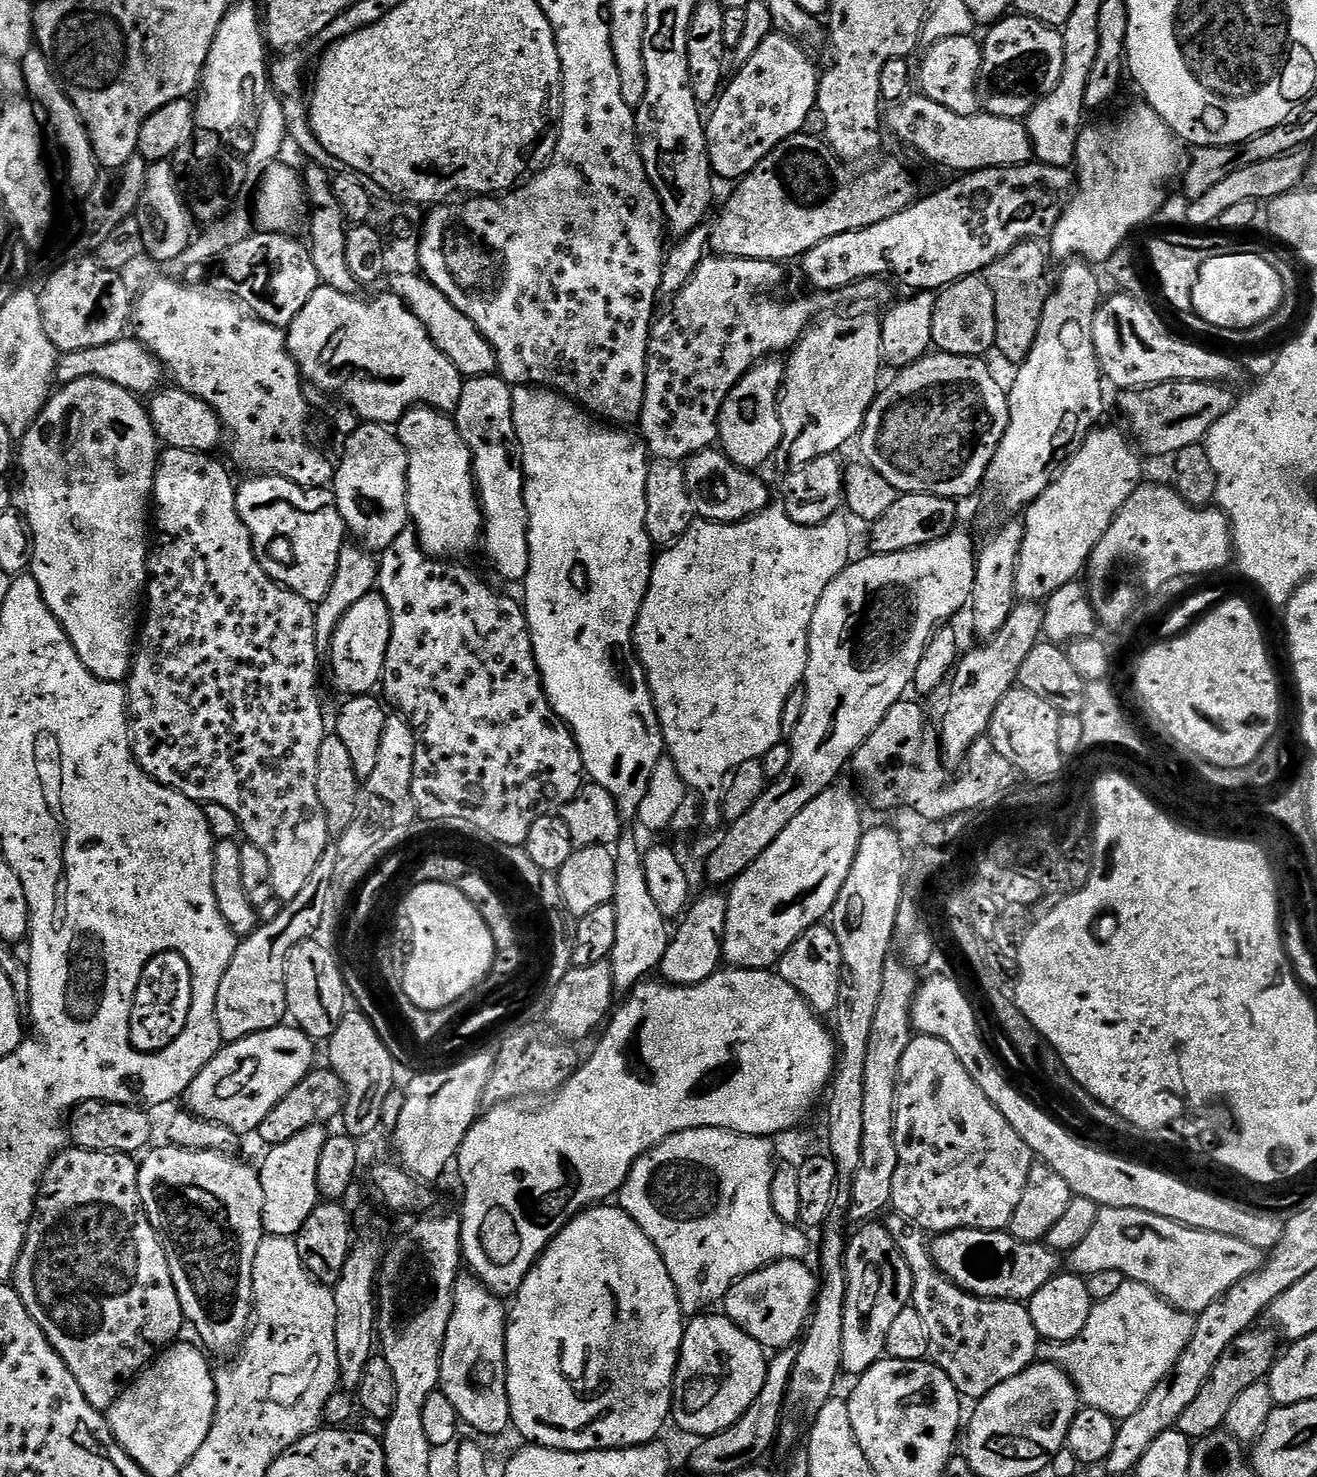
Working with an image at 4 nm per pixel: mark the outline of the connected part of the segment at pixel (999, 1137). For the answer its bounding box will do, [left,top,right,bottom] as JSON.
[891,1034,1034,1234]

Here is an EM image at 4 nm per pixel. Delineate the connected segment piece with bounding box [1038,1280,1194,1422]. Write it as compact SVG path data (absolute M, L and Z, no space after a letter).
M1125 1280L1124 1284L1116 1293L1105 1300L1097 1300L1090 1310L1090 1318L1086 1318L1086 1326L1082 1326L1082 1334L1078 1334L1072 1340L1063 1342L1044 1342L1039 1345L1039 1359L1041 1361L1054 1364L1069 1376L1072 1385L1076 1387L1076 1395L1087 1407L1097 1408L1106 1414L1110 1414L1112 1419L1119 1422L1130 1418L1130 1414L1134 1414L1134 1410L1138 1410L1138 1406L1142 1406L1142 1402L1146 1402L1146 1398L1150 1394L1150 1390L1154 1390L1154 1386L1158 1386L1158 1382L1162 1382L1162 1378L1166 1374L1170 1374L1170 1370L1174 1366L1174 1362L1178 1362L1178 1358L1182 1354L1182 1350L1188 1348L1188 1339L1192 1336L1192 1326L1194 1320L1189 1313L1179 1312L1172 1305L1166 1303L1164 1299L1154 1290L1150 1290L1150 1286L1142 1286L1133 1280Z

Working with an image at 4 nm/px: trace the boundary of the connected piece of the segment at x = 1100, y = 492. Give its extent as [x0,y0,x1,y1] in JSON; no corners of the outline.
[1016,426,1142,602]

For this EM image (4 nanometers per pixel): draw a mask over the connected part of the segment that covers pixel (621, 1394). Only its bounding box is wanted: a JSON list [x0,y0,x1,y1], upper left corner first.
[504,1206,682,1452]

